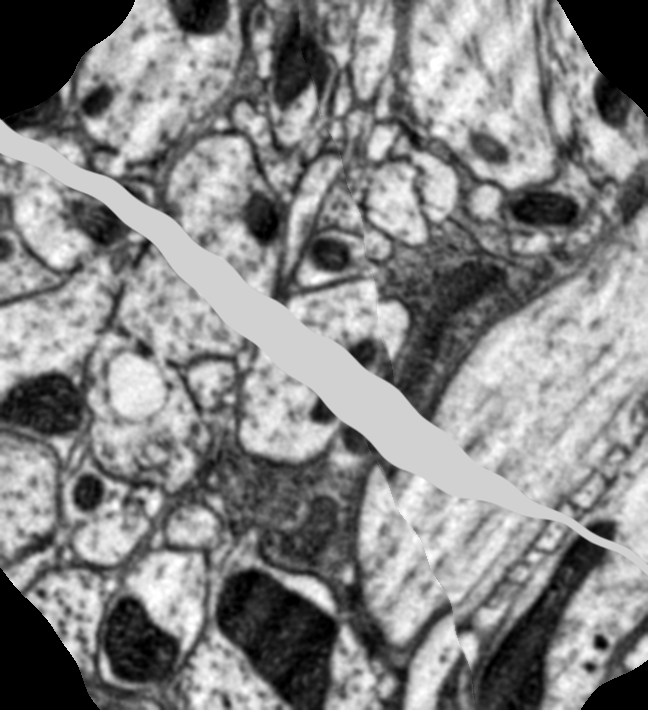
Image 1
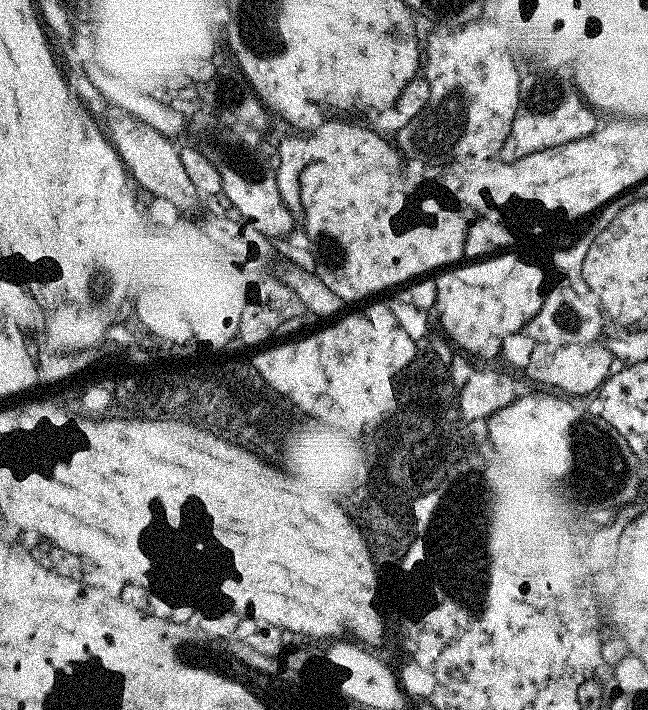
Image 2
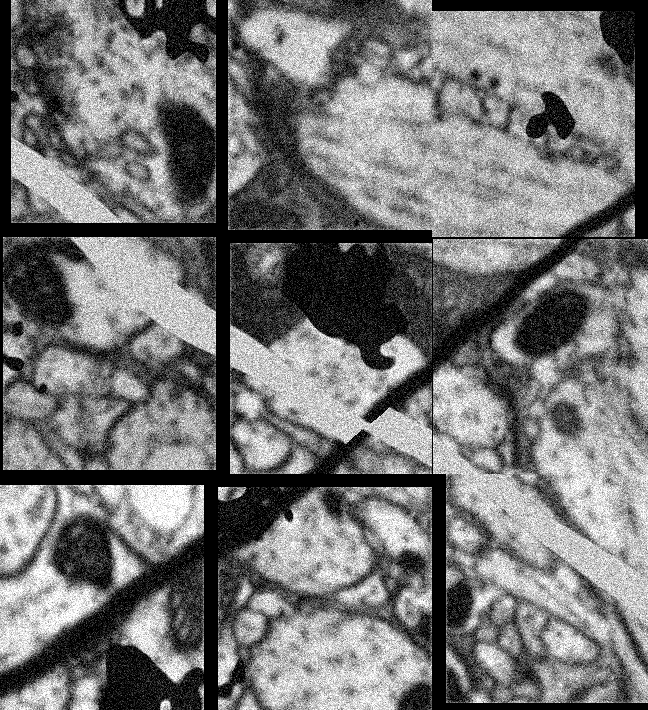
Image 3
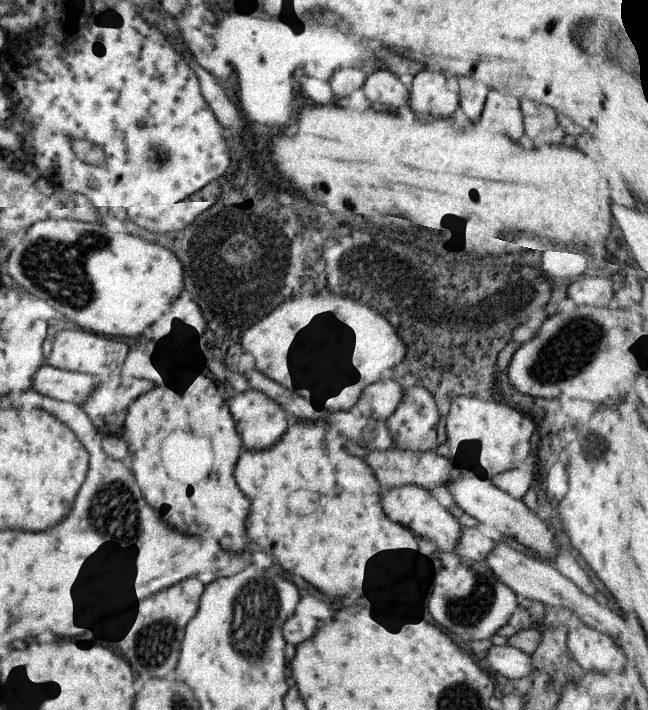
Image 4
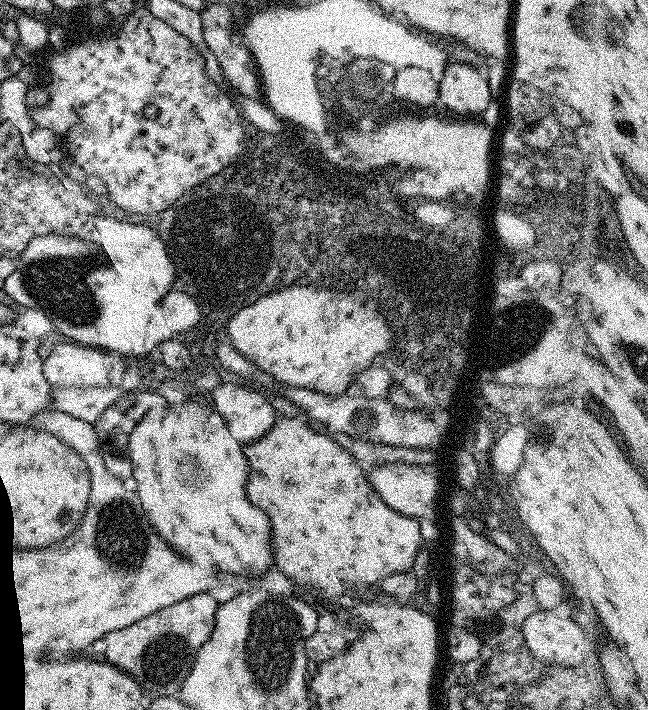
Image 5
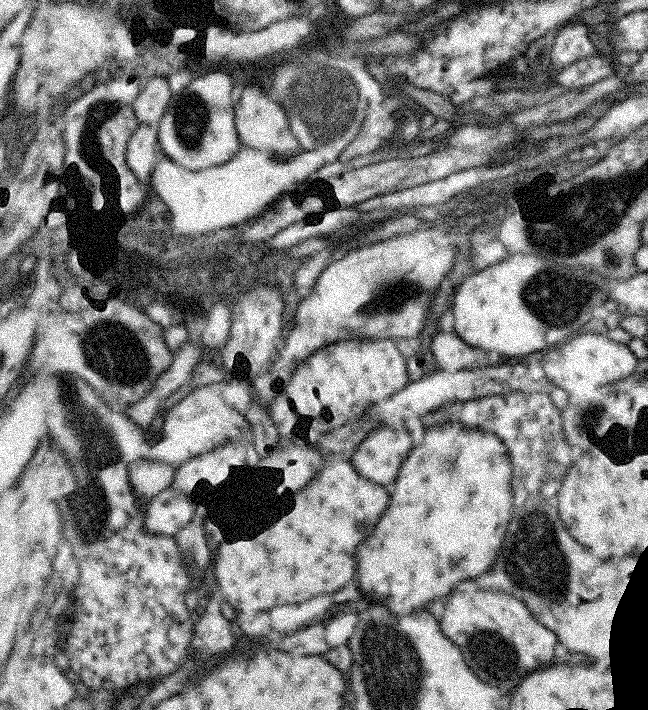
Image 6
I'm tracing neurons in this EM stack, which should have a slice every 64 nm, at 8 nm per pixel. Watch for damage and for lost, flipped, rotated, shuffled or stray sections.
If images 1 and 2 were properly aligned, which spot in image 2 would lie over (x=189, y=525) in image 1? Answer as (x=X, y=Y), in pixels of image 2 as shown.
(x=497, y=398)

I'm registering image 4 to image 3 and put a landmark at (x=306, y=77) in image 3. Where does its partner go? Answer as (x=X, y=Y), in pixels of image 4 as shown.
(x=262, y=87)

